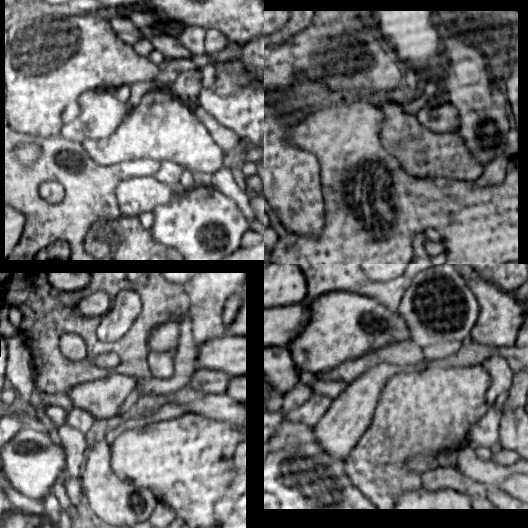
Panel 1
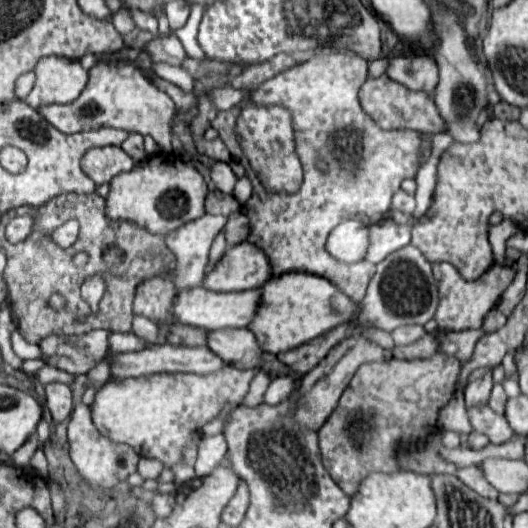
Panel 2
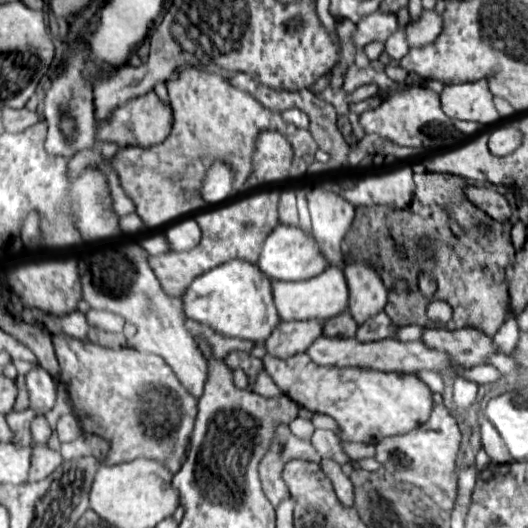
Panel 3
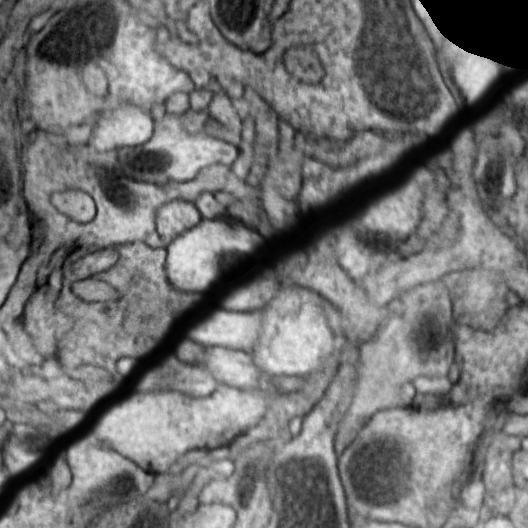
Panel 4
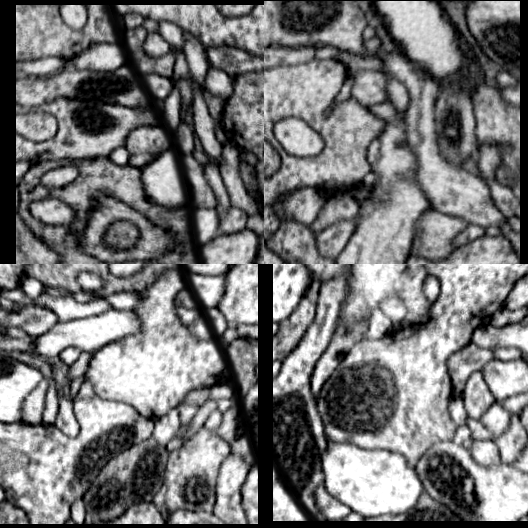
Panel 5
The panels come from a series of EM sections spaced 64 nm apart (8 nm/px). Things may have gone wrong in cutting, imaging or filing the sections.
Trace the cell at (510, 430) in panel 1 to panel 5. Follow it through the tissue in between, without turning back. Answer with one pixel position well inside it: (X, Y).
(510, 445)

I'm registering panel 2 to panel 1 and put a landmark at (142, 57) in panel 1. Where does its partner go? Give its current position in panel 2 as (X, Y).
(104, 25)

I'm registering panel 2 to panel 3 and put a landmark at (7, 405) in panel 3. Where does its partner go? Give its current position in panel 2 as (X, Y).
(512, 417)

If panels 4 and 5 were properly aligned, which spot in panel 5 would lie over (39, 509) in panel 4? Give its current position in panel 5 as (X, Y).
(49, 460)

